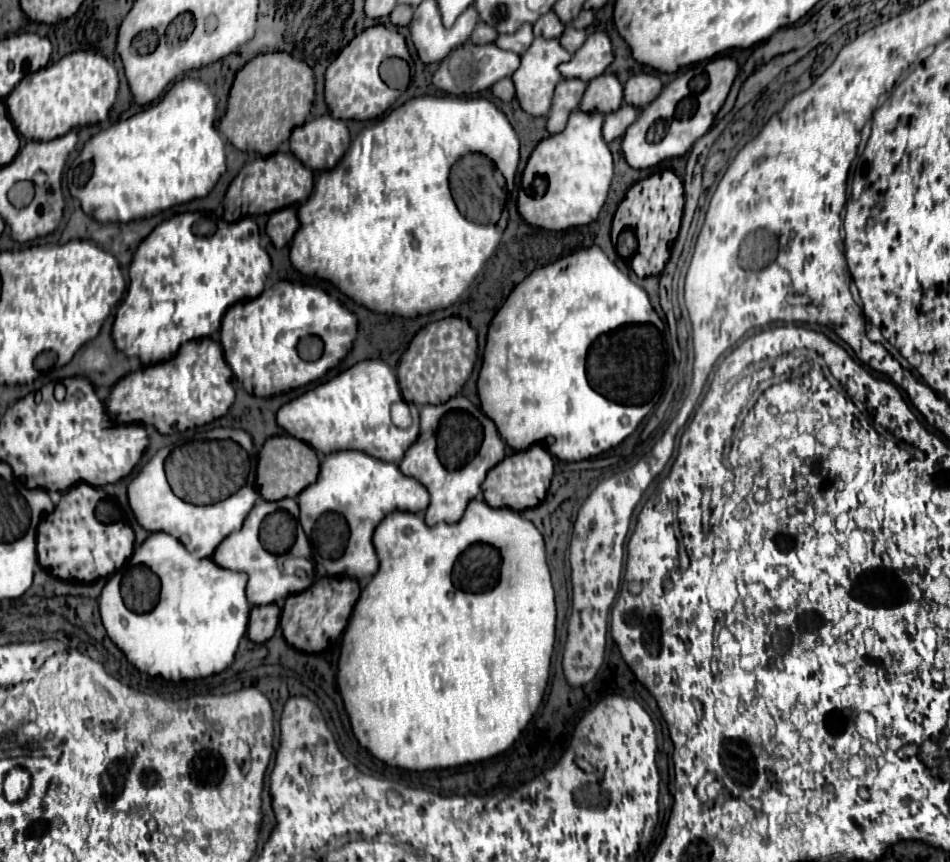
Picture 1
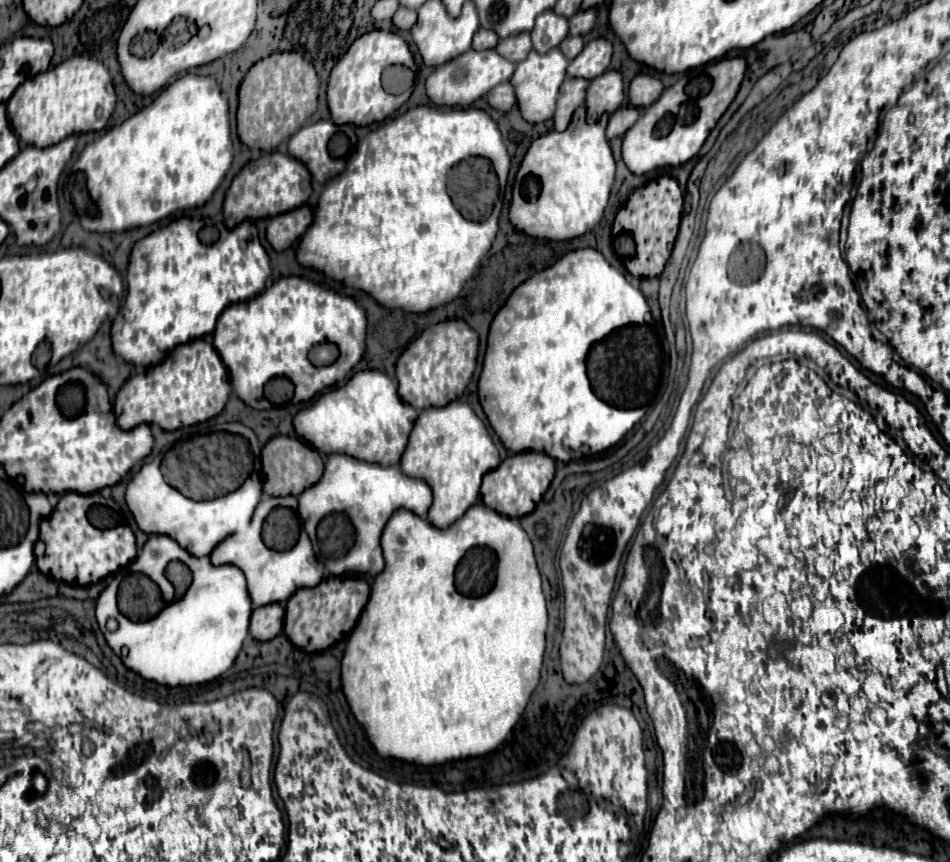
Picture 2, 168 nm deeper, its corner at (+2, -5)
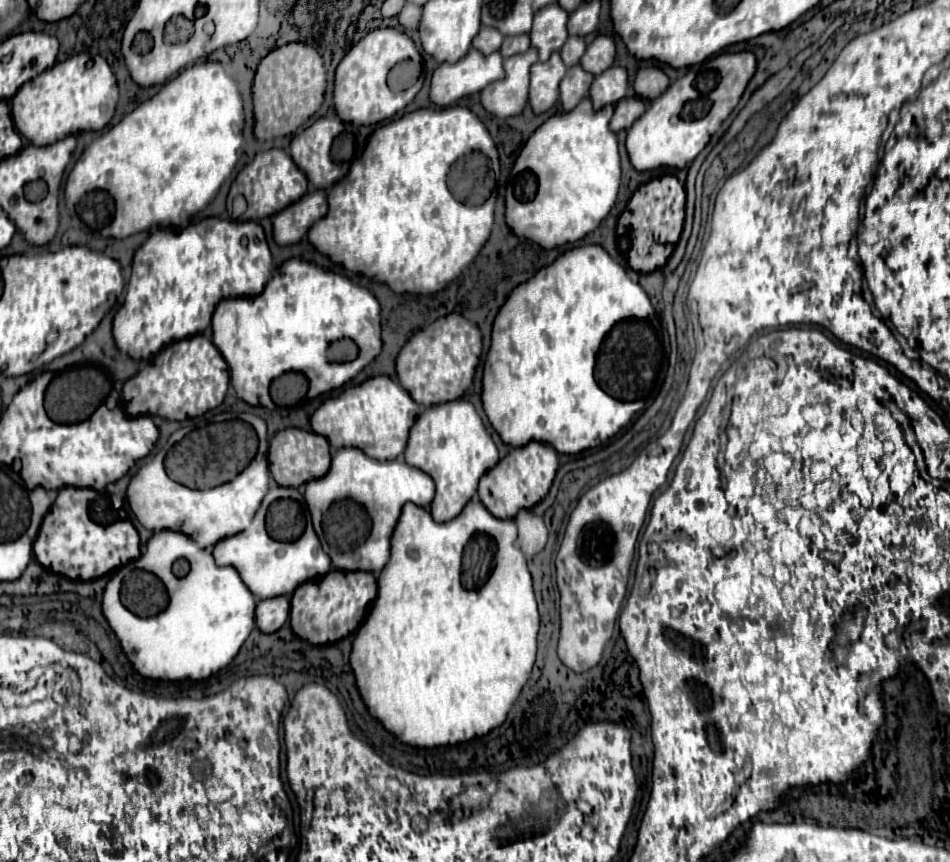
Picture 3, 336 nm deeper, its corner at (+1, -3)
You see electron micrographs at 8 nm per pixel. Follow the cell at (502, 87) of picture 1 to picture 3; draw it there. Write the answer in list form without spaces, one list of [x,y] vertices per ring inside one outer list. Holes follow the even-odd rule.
[[[537,50],[505,60],[505,78],[481,90],[481,104],[497,118],[509,118],[523,110],[529,90],[529,68],[537,60]]]

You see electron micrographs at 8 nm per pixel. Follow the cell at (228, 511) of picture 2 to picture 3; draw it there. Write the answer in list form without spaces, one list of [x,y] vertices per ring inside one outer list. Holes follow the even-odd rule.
[[[267,442],[265,450],[257,456],[257,462],[251,462],[237,478],[227,484],[209,490],[191,490],[173,482],[163,468],[165,450],[157,452],[151,462],[143,464],[139,472],[131,478],[127,488],[127,500],[137,520],[149,530],[173,530],[189,536],[199,548],[211,548],[219,540],[229,538],[245,530],[253,514],[257,512],[269,484],[269,468],[267,468]],[[145,496],[145,500],[143,500]]]

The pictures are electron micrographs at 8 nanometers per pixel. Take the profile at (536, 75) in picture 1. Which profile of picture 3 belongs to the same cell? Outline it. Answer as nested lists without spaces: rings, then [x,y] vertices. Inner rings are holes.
[[[553,52],[547,62],[535,62],[531,66],[531,86],[529,86],[529,106],[535,114],[547,112],[559,98],[557,88],[565,76],[567,66],[563,64],[559,52]]]

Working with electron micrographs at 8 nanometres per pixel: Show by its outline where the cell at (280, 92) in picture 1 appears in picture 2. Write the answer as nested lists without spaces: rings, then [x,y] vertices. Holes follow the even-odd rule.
[[[274,52],[256,62],[240,84],[238,104],[238,136],[240,140],[262,152],[272,152],[278,144],[302,128],[308,116],[316,112],[318,104],[318,76],[310,62],[298,52]]]

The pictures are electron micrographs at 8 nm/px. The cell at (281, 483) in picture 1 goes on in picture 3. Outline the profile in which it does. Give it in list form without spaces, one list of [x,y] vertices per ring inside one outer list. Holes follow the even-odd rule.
[[[287,428],[277,432],[269,442],[267,458],[269,458],[269,472],[275,478],[275,482],[287,488],[299,488],[313,478],[325,476],[331,464],[329,442],[311,430],[299,430],[299,428]]]

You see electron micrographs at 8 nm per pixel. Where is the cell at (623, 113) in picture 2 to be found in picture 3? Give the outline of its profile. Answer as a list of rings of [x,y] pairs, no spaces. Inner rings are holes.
[[[623,98],[621,102],[617,102],[615,106],[615,114],[611,118],[609,128],[613,132],[625,130],[629,128],[641,114],[645,112],[645,102],[641,98]]]

